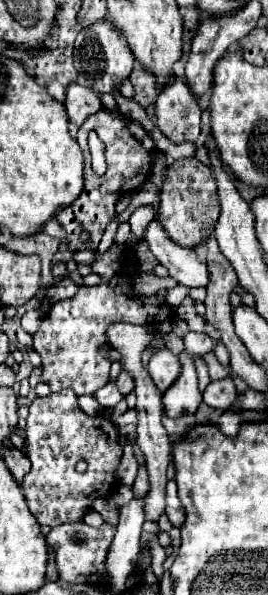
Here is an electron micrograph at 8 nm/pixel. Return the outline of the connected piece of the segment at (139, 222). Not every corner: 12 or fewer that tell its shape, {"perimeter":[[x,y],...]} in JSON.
{"perimeter":[[137,207],[129,217],[131,233],[143,241],[143,227],[155,219],[151,207]]}

